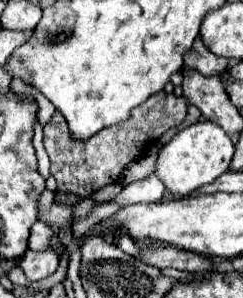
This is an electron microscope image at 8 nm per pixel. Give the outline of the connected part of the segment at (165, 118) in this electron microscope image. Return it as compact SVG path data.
M159 91L147 99L147 103L135 107L131 111L131 119L99 131L99 135L93 135L87 143L71 143L71 133L67 131L67 121L63 115L55 113L51 121L43 127L45 131L45 151L51 159L51 175L57 181L57 191L75 195L79 199L91 197L97 189L109 183L117 183L123 169L135 161L145 147L155 143L165 131L177 127L187 115L187 99L175 97L173 93Z

